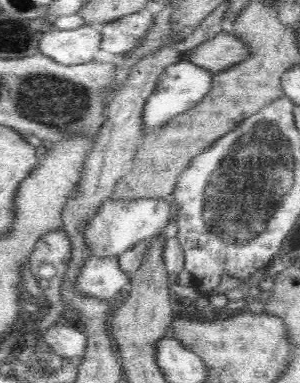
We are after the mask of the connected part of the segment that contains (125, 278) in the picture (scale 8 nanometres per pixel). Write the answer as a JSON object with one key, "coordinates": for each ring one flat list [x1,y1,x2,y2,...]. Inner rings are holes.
{"coordinates":[[91,255,77,274,73,289,89,297,118,301,121,288,129,287,131,274,121,270,118,257]]}

